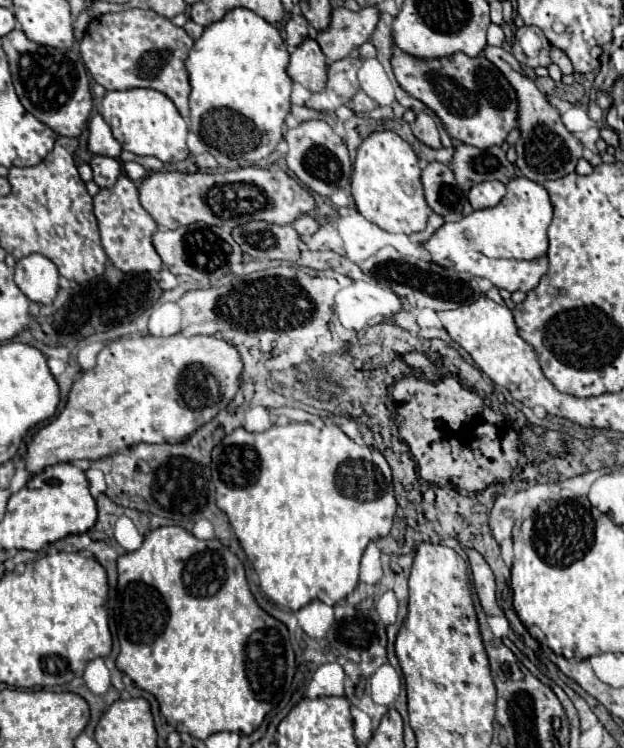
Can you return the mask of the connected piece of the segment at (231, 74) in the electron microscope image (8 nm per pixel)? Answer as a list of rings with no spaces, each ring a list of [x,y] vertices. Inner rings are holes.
[[[237,7],[229,11],[225,19],[205,27],[203,35],[195,41],[193,49],[189,51],[185,69],[191,85],[191,131],[201,141],[205,141],[205,147],[211,155],[215,155],[217,159],[219,155],[227,155],[229,159],[257,161],[269,157],[275,151],[277,143],[283,139],[283,123],[291,107],[289,97],[293,81],[285,73],[287,63],[289,51],[285,49],[279,31],[249,9]]]

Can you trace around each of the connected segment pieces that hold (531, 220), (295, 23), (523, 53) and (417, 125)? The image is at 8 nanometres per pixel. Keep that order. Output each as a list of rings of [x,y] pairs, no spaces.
[[[517,177],[507,183],[507,193],[501,199],[499,205],[489,209],[477,209],[469,215],[465,215],[459,221],[445,221],[427,241],[421,243],[421,249],[425,249],[431,255],[431,261],[437,265],[443,265],[447,269],[465,271],[475,277],[489,279],[495,287],[507,289],[507,291],[531,291],[539,279],[547,273],[547,227],[553,217],[553,205],[549,199],[549,193],[535,181],[529,181],[527,177]]]
[[[297,15],[297,17],[291,17],[289,21],[287,21],[287,25],[285,25],[285,33],[287,33],[287,37],[285,37],[285,43],[289,45],[289,47],[297,47],[305,37],[307,37],[307,21],[305,21],[305,17],[303,15]]]
[[[521,27],[515,31],[515,43],[513,43],[513,55],[519,63],[529,67],[549,67],[549,41],[545,35],[535,27]]]
[[[421,111],[413,123],[413,135],[423,141],[425,145],[433,147],[433,149],[441,149],[441,139],[439,139],[439,131],[437,131],[437,125],[435,125],[435,119]]]

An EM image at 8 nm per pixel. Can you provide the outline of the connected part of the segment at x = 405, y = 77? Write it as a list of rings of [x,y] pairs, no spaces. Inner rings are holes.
[[[395,49],[391,67],[401,89],[427,105],[441,119],[445,131],[465,145],[479,149],[503,145],[509,131],[517,127],[515,89],[485,55],[467,57],[465,53],[455,53],[427,61]]]

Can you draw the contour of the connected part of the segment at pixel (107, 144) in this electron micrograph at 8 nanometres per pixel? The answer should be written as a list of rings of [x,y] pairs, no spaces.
[[[95,113],[89,121],[89,141],[87,141],[87,149],[93,155],[107,155],[113,159],[119,159],[121,153],[121,145],[113,139],[109,125],[103,121],[103,117],[99,113]]]

